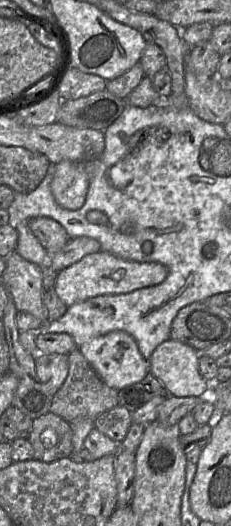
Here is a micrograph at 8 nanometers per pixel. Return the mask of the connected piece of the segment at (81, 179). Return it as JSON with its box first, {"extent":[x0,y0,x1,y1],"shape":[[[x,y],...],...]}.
{"extent":[51,160,89,209],"shape":[[[64,160],[53,165],[51,191],[63,208],[80,209],[85,203],[88,188],[89,176],[83,163]]]}

